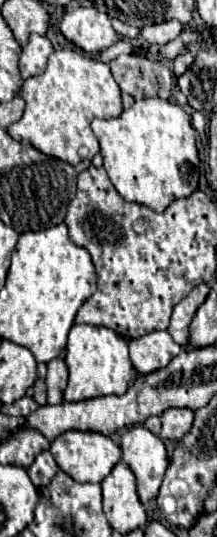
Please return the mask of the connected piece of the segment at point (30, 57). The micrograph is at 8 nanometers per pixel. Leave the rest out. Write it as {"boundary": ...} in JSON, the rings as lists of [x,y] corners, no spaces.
{"boundary":[[[32,34],[30,42],[22,48],[20,54],[20,74],[22,78],[30,78],[34,74],[42,74],[46,68],[46,58],[52,54],[52,42],[46,36]]]}

